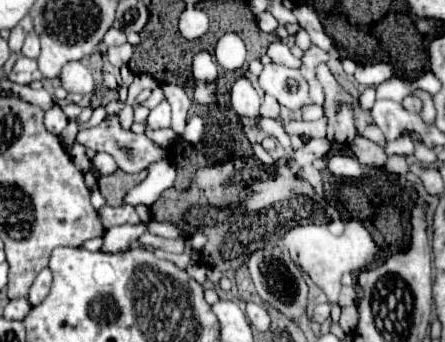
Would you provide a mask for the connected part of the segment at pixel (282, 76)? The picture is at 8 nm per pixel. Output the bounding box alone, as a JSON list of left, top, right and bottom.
[260,63,308,111]

